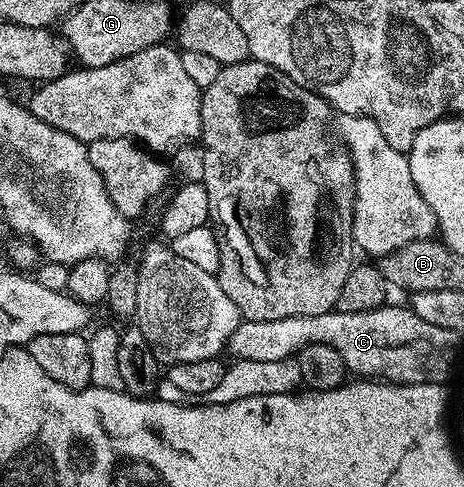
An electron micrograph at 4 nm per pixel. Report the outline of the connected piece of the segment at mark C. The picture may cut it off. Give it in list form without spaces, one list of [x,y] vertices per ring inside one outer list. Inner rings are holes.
[[[382,306],[369,312],[338,312],[327,314],[299,314],[295,318],[275,318],[271,322],[255,322],[242,319],[241,325],[231,334],[227,345],[230,357],[251,362],[279,362],[296,357],[303,346],[312,344],[326,344],[335,346],[339,350],[339,358],[343,358],[346,369],[361,378],[373,378],[373,370],[383,368],[383,356],[387,346],[397,346],[409,340],[415,340],[423,334],[431,332],[421,330],[423,326],[417,324],[419,315],[409,306],[404,308],[389,308]]]

